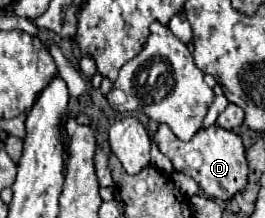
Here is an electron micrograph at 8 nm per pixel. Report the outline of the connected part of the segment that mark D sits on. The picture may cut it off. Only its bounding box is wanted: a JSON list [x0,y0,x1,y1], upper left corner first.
[154,125,248,201]

